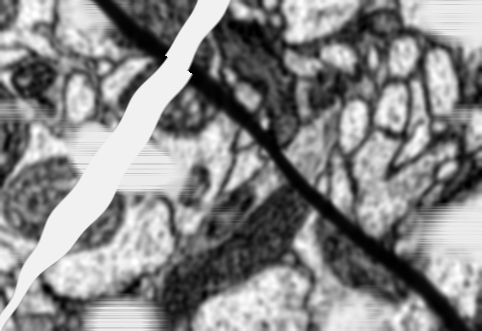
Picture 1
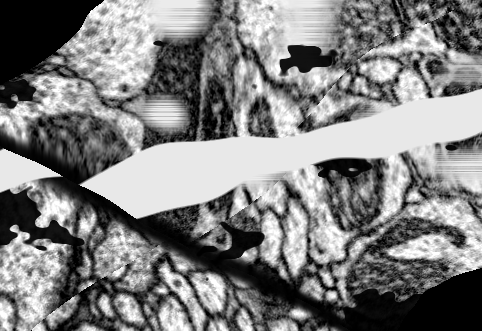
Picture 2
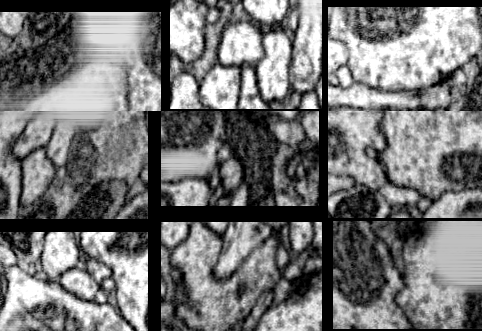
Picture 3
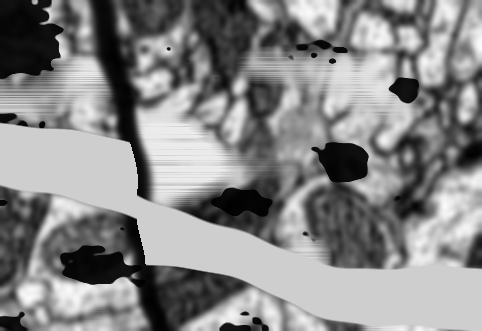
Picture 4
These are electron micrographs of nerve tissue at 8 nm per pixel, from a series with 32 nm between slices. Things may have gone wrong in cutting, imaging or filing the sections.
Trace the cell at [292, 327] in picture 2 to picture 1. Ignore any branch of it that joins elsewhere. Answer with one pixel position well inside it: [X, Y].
[340, 56]

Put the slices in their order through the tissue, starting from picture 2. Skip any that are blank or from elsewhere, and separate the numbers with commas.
2, 1, 3, 4

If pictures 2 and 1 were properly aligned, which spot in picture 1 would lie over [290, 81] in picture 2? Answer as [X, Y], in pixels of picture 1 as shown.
[155, 197]

